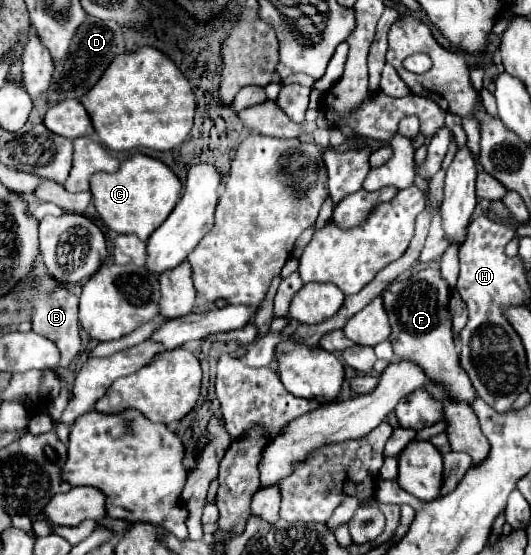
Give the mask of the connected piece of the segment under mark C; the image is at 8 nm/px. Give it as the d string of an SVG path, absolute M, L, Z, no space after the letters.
M133 154L125 158L113 174L93 174L91 178L93 204L101 220L117 234L135 234L143 242L157 230L181 198L181 180L173 170L157 158Z

